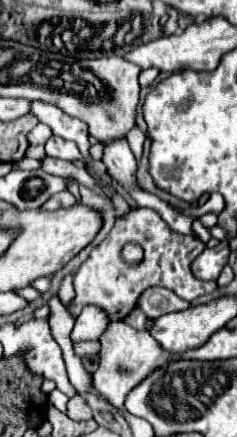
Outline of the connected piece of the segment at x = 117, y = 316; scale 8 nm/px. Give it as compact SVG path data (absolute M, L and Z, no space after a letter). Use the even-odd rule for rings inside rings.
M152 209L130 211L126 219L116 219L116 225L110 231L110 235L96 249L92 249L90 257L82 263L82 267L74 275L76 297L72 299L70 305L66 305L66 309L76 319L86 305L94 305L102 309L108 315L108 319L114 323L114 321L124 321L130 315L130 311L136 309L138 297L152 285L172 289L178 297L186 301L206 295L216 289L216 281L202 283L190 271L190 263L202 253L204 247L206 245L196 237L180 235L172 231L166 225L166 221ZM130 241L134 241L144 249L142 261L134 265L122 259L122 245Z

